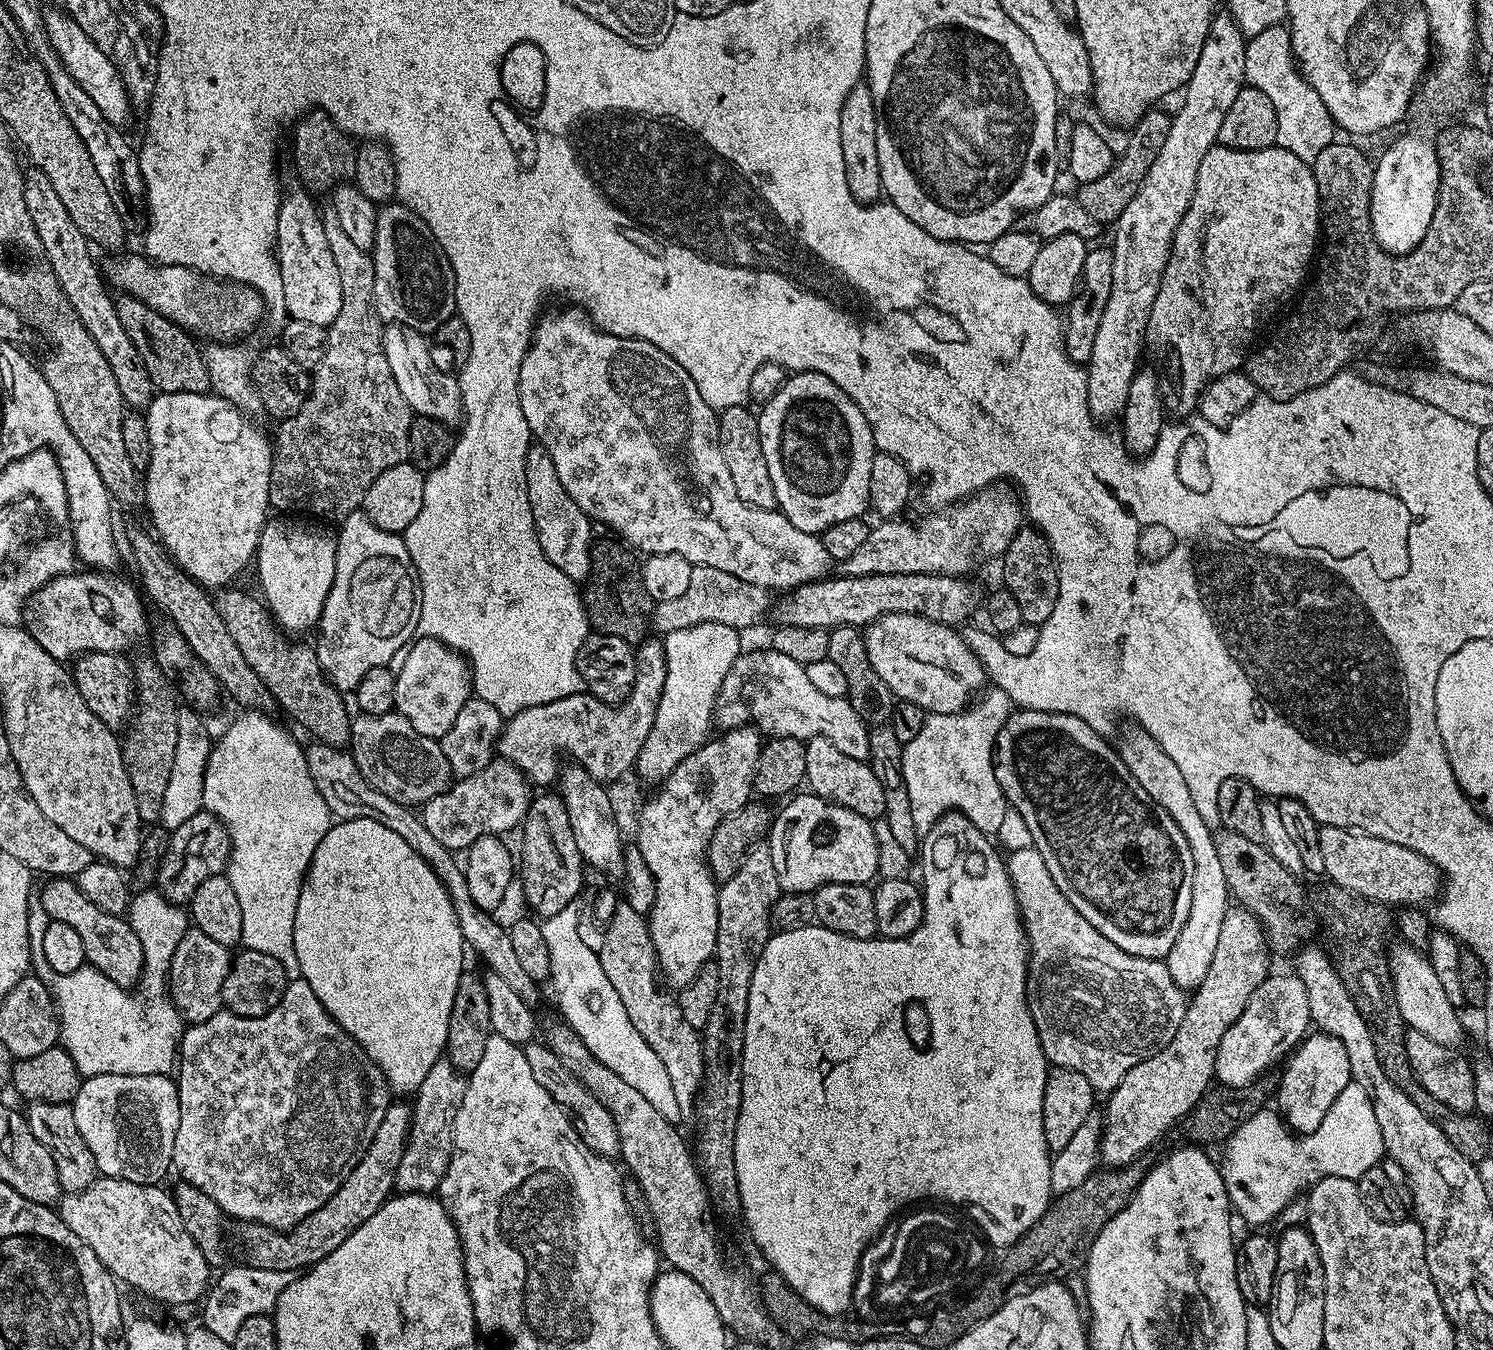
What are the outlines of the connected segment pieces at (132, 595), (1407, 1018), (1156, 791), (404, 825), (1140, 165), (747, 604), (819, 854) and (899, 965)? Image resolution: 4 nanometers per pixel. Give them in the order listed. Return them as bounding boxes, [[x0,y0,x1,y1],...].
[[22,570,149,662],[1388,942,1464,1049],[1118,728,1230,990],[306,742,540,1006],[1078,106,1172,222],[650,564,770,634],[766,794,878,892],[734,812,1054,1316]]

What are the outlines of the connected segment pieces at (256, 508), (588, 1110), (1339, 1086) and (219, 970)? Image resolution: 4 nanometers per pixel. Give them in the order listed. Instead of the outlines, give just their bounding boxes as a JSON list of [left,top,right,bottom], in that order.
[[143,392,273,590],[523,1042,620,1158],[1274,1031,1352,1134],[168,930,231,1025]]

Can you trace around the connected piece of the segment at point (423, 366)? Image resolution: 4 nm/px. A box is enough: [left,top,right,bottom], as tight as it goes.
[383,324,464,426]

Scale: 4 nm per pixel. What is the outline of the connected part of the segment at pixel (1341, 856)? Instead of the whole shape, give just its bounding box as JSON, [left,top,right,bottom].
[1318,824,1442,908]

